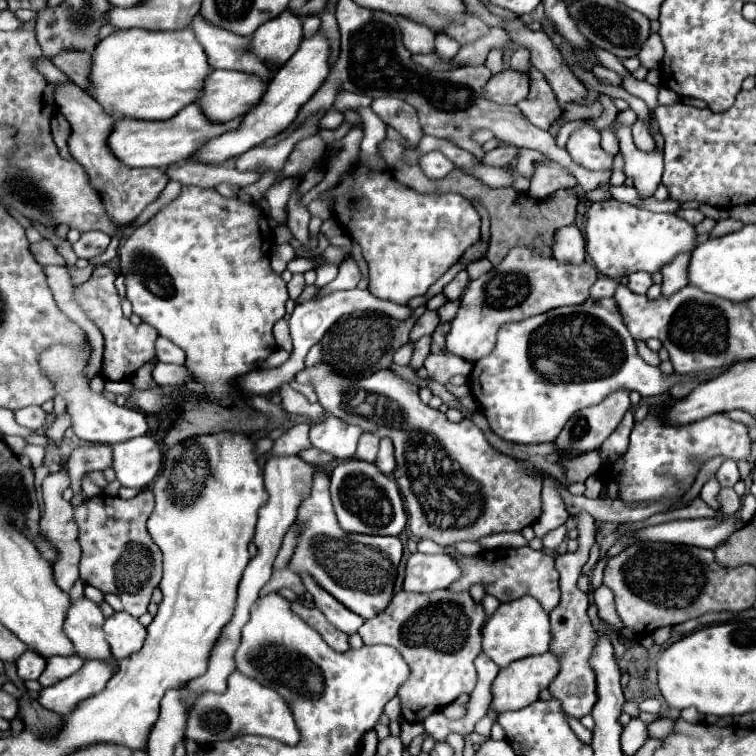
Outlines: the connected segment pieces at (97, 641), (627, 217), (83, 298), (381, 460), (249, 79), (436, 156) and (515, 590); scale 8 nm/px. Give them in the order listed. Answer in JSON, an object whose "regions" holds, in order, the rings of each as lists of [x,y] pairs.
{"regions":[[[[82,597],[70,603],[66,611],[64,631],[74,643],[76,655],[84,659],[112,659],[110,647],[104,639],[102,623],[104,615],[94,601]]],[[[616,199],[592,203],[588,209],[586,251],[592,257],[596,269],[610,279],[628,277],[636,271],[656,273],[678,253],[690,253],[694,243],[694,227],[672,213],[652,213]]],[[[100,265],[92,271],[92,277],[82,283],[80,287],[74,289],[74,297],[80,303],[80,307],[86,311],[86,315],[98,325],[98,329],[104,335],[106,341],[106,349],[104,349],[104,377],[110,381],[122,381],[122,379],[130,379],[142,365],[146,365],[148,361],[152,361],[156,357],[154,353],[154,343],[158,339],[158,331],[152,325],[140,323],[140,325],[132,325],[128,317],[124,317],[122,309],[120,309],[120,295],[116,291],[116,281],[118,273],[108,267],[108,265]]],[[[382,439],[380,441],[380,451],[378,451],[378,457],[376,457],[376,467],[384,475],[392,477],[392,473],[394,473],[394,447],[392,447],[390,439]]],[[[216,69],[208,75],[198,103],[210,121],[226,123],[228,119],[246,115],[252,107],[256,107],[266,87],[268,79],[256,79],[254,75],[244,75],[240,71]]],[[[440,151],[420,155],[418,165],[424,171],[424,175],[430,179],[444,179],[452,169],[456,169],[456,165],[450,159],[446,159]]],[[[520,547],[514,551],[496,549],[496,551],[472,555],[472,557],[462,557],[456,561],[464,569],[464,575],[454,585],[450,585],[452,591],[468,591],[474,583],[484,583],[486,593],[498,597],[502,603],[530,595],[542,603],[546,613],[552,611],[560,601],[560,577],[556,567],[554,567],[554,557],[546,555],[544,551],[534,551],[530,547]]]]}

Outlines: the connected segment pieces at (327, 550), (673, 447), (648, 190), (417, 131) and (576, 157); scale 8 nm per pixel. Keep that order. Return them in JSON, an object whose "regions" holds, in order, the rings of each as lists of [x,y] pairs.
{"regions":[[[[324,469],[318,471],[314,477],[312,493],[300,507],[298,523],[300,539],[290,559],[290,569],[294,573],[308,571],[320,587],[324,587],[340,603],[344,603],[350,611],[358,613],[364,619],[372,619],[372,615],[388,607],[394,595],[402,543],[398,537],[376,537],[342,531],[332,509],[328,493],[328,473]]],[[[674,397],[664,399],[662,403],[654,405],[642,421],[634,423],[626,453],[600,471],[602,483],[610,483],[614,479],[620,485],[618,497],[624,503],[680,499],[684,493],[690,491],[692,483],[696,481],[696,475],[702,467],[700,463],[706,463],[714,457],[724,457],[732,461],[750,459],[752,441],[744,423],[732,421],[726,413],[714,413],[694,423],[670,425],[664,421],[664,417],[674,401]]],[[[614,125],[620,151],[624,155],[624,173],[634,179],[634,187],[642,197],[650,197],[661,183],[664,169],[663,153],[644,153],[636,149],[632,141],[632,129],[626,125]]],[[[380,97],[372,103],[374,113],[390,127],[394,127],[406,141],[406,147],[416,147],[422,139],[422,129],[418,123],[416,109],[398,97]]],[[[586,125],[572,133],[566,143],[566,149],[572,161],[582,165],[584,169],[599,171],[612,168],[612,155],[608,155],[600,147],[600,133],[592,125]]]]}

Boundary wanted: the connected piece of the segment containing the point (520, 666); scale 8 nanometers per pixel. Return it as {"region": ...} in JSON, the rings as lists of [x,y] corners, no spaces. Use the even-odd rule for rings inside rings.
{"region":[[[548,651],[544,655],[532,655],[528,659],[518,659],[516,663],[500,669],[500,673],[492,685],[492,693],[494,693],[492,709],[496,713],[504,713],[504,711],[518,711],[518,709],[528,707],[530,703],[534,703],[538,699],[542,689],[548,689],[548,685],[560,671],[558,667],[560,667],[558,657],[552,655],[552,651]]]}

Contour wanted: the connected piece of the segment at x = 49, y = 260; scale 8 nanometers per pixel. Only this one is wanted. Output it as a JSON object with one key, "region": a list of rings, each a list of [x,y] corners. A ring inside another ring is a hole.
{"region":[[[42,239],[38,243],[30,243],[30,251],[40,265],[64,265],[64,259],[60,255],[56,255],[52,243],[46,239]]]}

